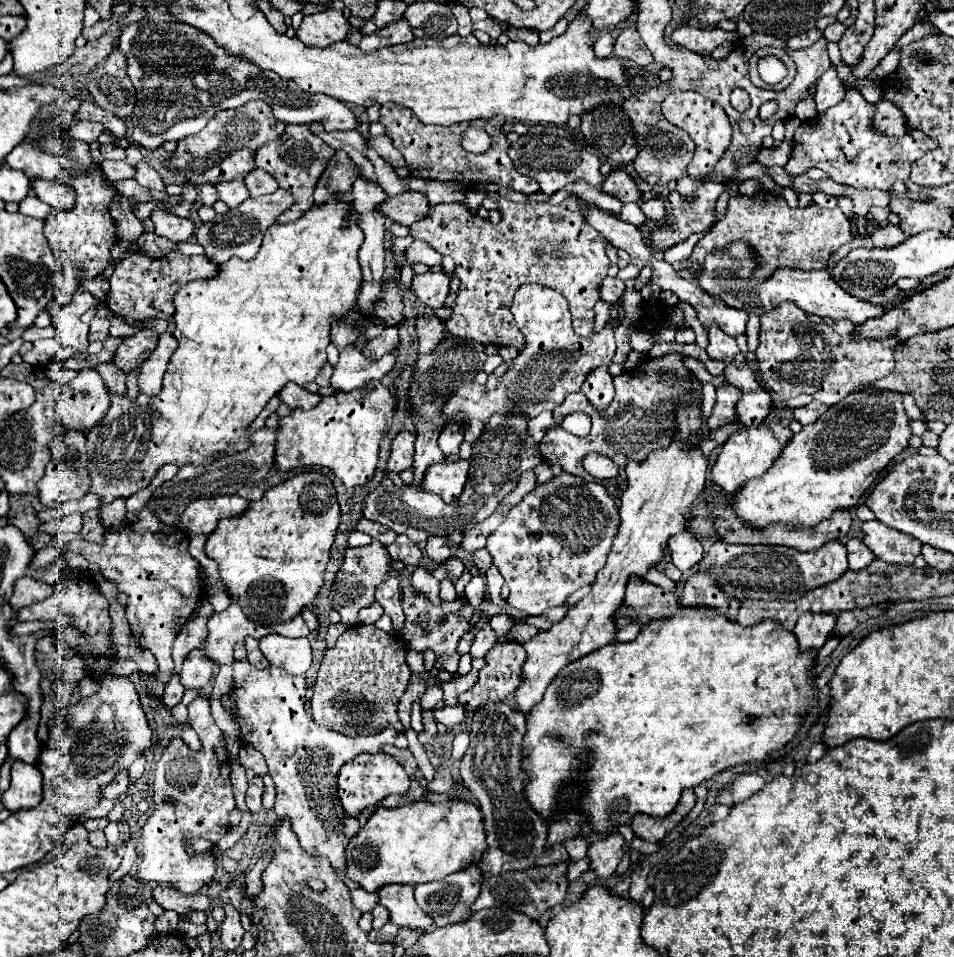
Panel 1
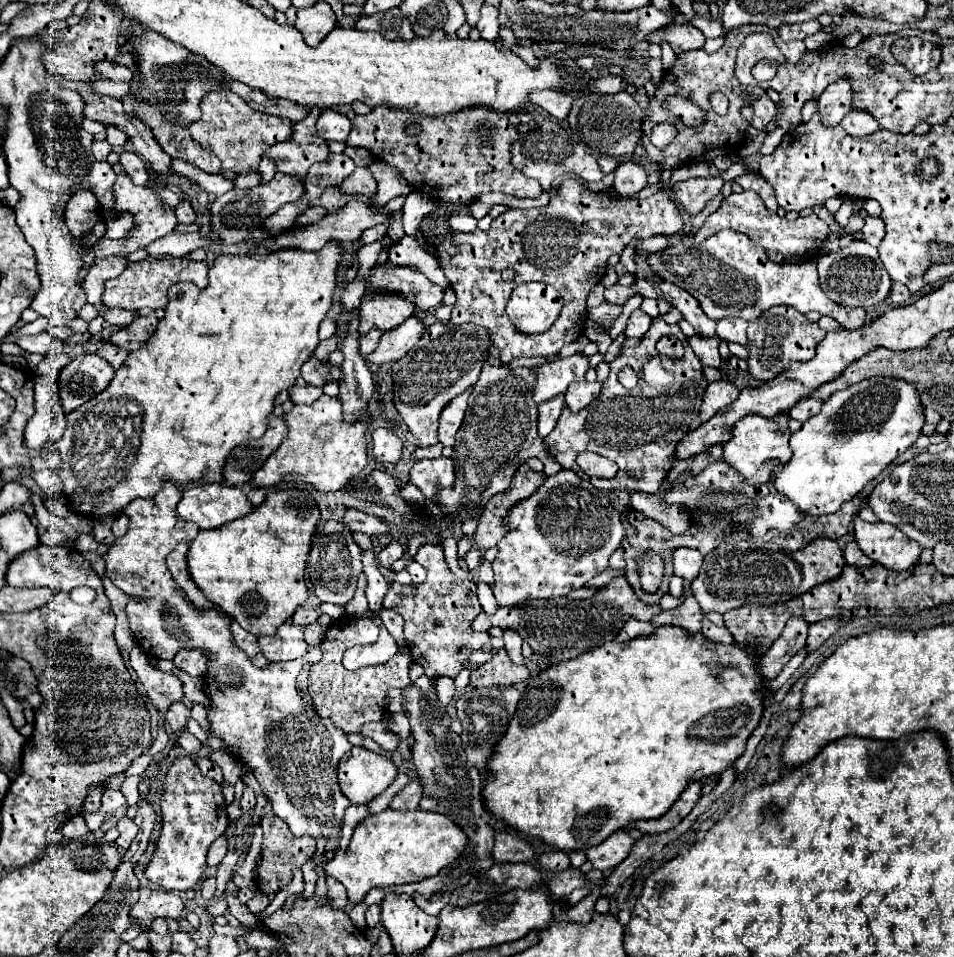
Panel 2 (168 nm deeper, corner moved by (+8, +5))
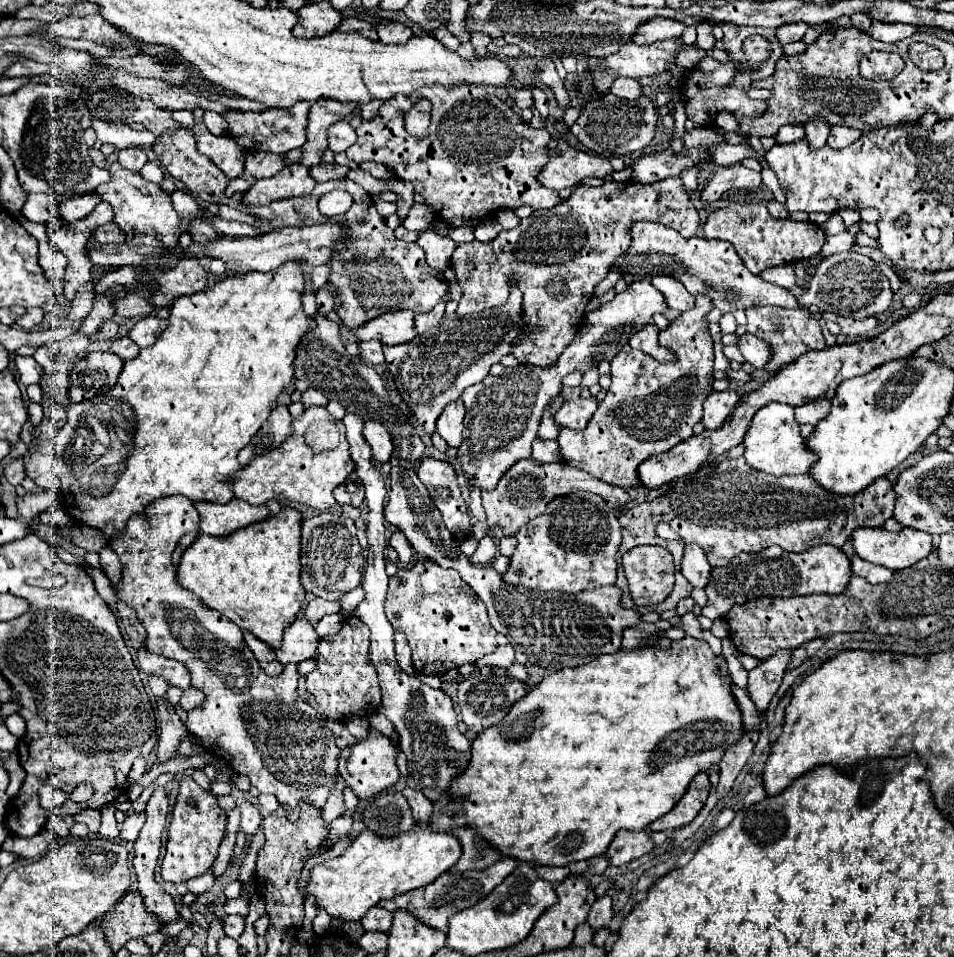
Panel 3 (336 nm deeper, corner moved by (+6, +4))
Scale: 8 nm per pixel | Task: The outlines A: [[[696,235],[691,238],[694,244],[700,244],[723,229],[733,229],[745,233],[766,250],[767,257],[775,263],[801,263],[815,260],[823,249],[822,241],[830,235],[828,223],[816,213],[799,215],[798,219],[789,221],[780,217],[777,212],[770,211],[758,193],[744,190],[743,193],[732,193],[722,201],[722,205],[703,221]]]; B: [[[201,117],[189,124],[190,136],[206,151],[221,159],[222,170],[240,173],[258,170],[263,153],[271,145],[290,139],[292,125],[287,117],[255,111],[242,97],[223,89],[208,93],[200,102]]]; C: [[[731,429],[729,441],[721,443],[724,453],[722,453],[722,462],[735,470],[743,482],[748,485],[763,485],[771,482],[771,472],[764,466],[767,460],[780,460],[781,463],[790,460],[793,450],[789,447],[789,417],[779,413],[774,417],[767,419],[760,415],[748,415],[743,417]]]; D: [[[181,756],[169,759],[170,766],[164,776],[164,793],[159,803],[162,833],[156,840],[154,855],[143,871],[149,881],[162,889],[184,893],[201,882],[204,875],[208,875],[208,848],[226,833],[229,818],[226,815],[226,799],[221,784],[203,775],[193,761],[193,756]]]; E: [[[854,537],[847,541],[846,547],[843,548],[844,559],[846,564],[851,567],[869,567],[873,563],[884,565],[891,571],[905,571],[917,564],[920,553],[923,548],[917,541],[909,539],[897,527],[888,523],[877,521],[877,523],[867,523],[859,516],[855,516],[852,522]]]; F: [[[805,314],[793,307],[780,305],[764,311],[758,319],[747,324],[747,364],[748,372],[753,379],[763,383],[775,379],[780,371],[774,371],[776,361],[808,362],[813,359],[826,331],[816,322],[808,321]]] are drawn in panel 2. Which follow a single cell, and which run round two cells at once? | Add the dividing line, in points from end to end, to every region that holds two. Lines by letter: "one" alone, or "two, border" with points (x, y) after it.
A: one
B: one
C: one
D: one
E: two, border (853, 537), (857, 546), (873, 562)
F: one

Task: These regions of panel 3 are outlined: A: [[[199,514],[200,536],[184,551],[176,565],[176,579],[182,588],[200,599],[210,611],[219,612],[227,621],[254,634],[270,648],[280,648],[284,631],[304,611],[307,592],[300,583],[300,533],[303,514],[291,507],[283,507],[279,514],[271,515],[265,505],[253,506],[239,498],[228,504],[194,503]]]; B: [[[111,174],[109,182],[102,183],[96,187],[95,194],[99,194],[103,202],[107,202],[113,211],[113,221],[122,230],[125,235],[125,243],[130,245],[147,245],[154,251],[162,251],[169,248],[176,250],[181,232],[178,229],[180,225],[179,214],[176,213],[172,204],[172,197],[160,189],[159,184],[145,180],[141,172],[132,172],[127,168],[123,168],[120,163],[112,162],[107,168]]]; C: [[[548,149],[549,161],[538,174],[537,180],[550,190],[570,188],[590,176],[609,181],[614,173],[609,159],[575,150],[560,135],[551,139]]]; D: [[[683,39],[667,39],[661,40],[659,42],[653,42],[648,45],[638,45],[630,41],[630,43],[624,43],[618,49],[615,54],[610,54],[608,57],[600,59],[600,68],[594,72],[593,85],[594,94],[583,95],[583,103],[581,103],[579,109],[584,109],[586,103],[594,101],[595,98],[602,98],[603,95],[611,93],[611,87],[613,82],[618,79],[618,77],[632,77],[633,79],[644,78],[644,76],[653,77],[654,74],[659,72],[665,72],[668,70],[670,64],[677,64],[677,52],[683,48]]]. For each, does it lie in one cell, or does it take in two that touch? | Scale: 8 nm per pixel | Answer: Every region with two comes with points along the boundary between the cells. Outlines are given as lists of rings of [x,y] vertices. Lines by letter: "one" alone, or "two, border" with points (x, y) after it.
A: two, border (270, 514), (260, 522), (242, 527), (229, 535), (218, 537), (201, 533)
B: one
C: one
D: one

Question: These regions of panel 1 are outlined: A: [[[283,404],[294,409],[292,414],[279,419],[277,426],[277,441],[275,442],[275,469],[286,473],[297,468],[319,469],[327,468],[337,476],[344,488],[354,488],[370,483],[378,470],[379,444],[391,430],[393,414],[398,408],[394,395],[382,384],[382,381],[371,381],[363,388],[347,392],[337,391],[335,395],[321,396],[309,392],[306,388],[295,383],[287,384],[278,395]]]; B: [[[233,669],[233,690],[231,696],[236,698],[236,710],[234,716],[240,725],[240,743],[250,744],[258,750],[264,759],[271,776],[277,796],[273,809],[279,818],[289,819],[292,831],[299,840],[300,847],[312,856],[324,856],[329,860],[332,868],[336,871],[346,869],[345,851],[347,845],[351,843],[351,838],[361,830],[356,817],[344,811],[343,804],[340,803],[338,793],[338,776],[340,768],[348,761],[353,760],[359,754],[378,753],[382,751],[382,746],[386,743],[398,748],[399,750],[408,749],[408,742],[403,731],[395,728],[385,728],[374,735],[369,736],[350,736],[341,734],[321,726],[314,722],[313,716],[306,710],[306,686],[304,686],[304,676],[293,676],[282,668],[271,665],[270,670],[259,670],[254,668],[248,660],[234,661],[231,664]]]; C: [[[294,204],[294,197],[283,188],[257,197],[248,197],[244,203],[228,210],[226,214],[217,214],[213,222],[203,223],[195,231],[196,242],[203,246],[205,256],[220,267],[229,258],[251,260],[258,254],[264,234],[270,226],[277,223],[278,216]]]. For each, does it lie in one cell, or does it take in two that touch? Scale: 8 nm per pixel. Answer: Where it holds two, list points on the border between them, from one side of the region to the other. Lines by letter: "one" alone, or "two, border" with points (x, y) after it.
A: two, border (323, 397), (314, 407), (309, 409), (296, 407), (294, 409)
B: one
C: one

